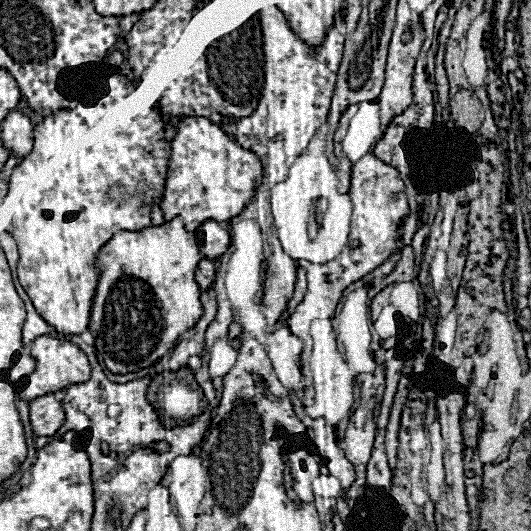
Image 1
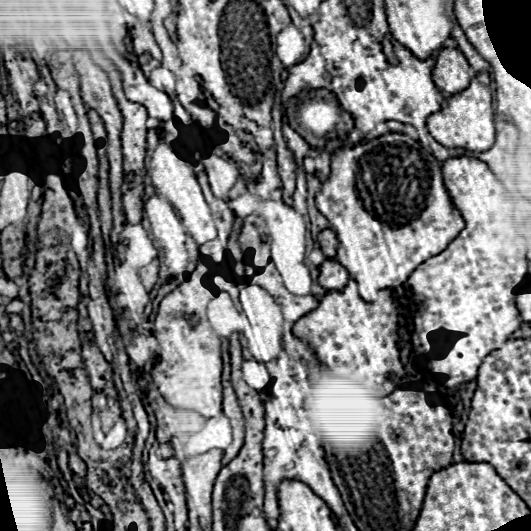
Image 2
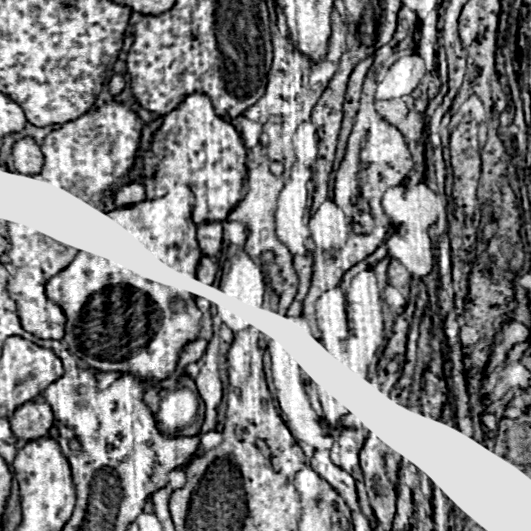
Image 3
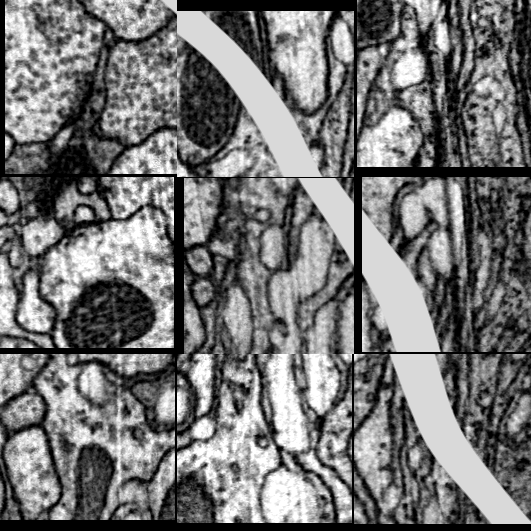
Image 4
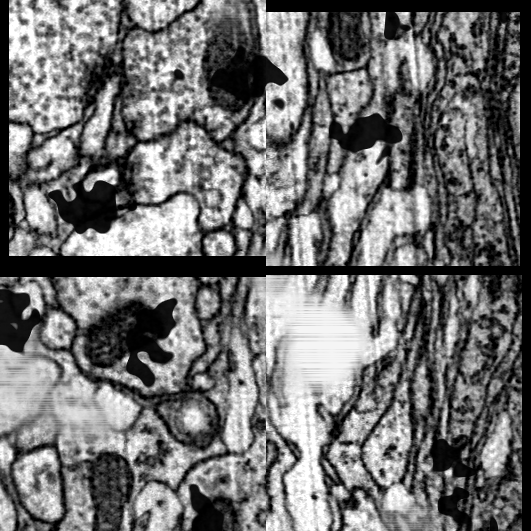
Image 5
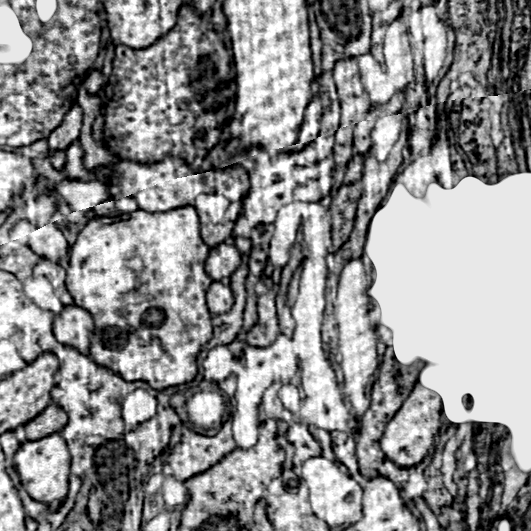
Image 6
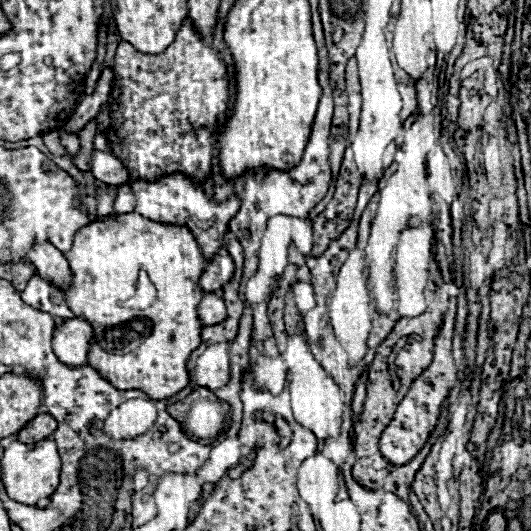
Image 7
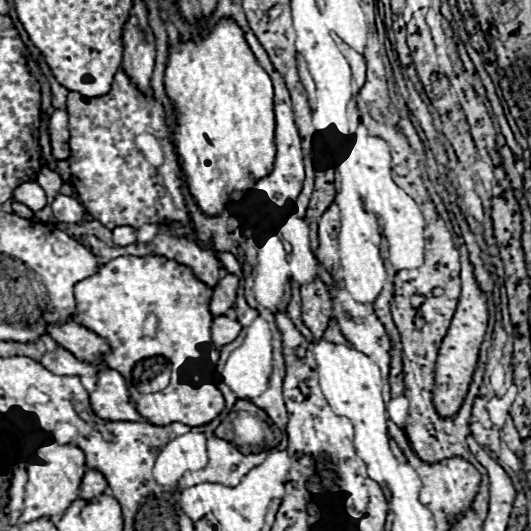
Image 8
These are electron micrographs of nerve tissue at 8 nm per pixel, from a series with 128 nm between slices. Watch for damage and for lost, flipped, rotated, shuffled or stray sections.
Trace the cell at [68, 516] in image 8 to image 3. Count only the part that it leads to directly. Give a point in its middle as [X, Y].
[48, 489]

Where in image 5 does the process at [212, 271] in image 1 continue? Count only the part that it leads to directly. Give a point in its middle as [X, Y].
[209, 301]

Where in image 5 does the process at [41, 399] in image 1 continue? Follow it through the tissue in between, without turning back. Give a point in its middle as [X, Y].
[44, 430]

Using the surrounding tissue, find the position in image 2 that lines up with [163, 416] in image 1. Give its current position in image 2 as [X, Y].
[334, 100]

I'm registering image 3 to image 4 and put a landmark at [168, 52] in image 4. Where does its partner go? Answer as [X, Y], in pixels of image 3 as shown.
[191, 25]

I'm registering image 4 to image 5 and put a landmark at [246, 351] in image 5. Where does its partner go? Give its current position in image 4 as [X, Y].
[241, 348]

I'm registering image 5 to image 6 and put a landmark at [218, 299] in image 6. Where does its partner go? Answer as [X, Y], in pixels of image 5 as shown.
[209, 312]

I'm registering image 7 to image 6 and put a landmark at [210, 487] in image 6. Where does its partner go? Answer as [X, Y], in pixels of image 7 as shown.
[201, 489]

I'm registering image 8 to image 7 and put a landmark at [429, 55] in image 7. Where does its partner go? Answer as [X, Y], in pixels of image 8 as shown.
[366, 19]

